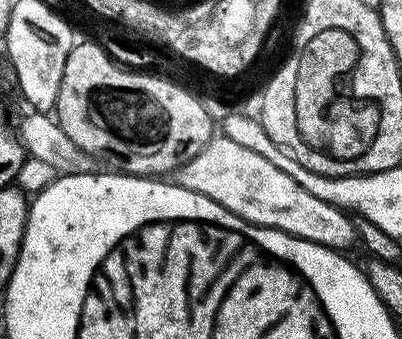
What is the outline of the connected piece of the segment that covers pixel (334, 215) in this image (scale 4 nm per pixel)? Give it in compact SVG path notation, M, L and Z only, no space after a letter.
M210 139L201 153L197 153L197 157L179 168L177 182L193 193L201 193L217 201L217 205L247 223L272 227L340 253L346 252L346 247L356 246L355 219L344 208L329 201L321 201L321 197L313 197L313 193L297 185L289 173L281 173L281 169L265 161L261 153L253 153L253 149L245 149L245 145L237 145L237 141L232 139Z

